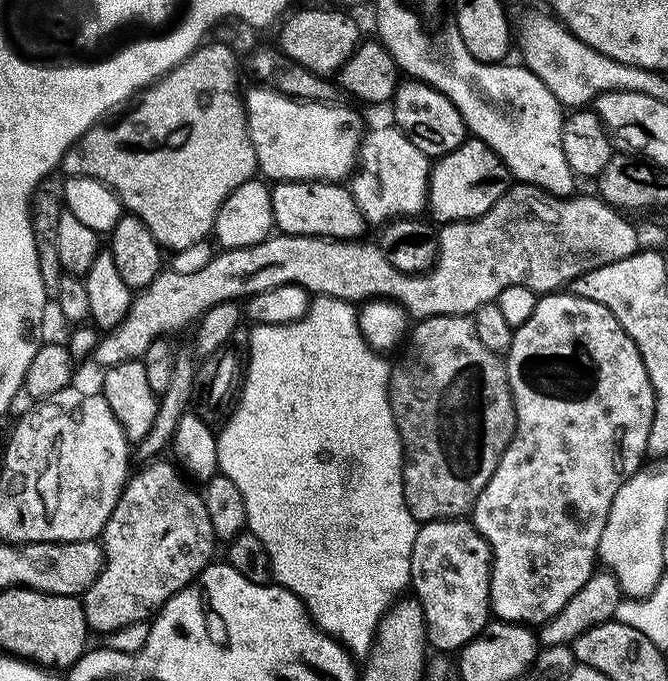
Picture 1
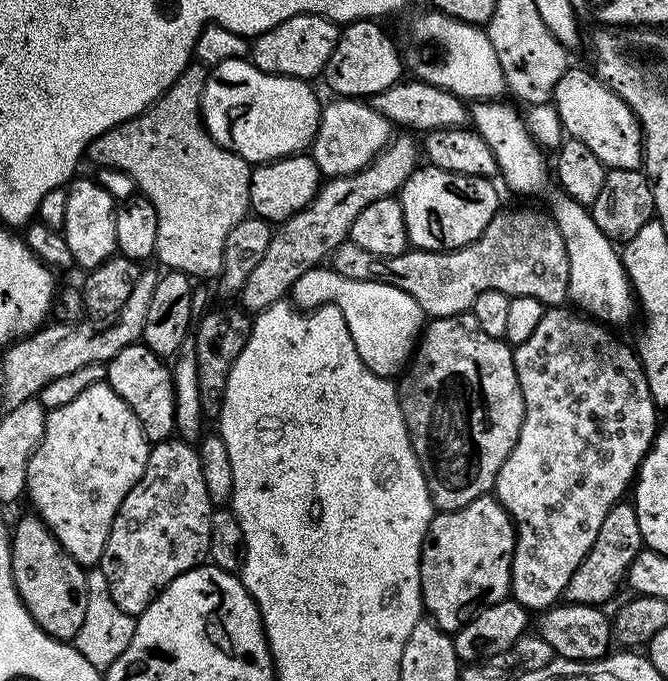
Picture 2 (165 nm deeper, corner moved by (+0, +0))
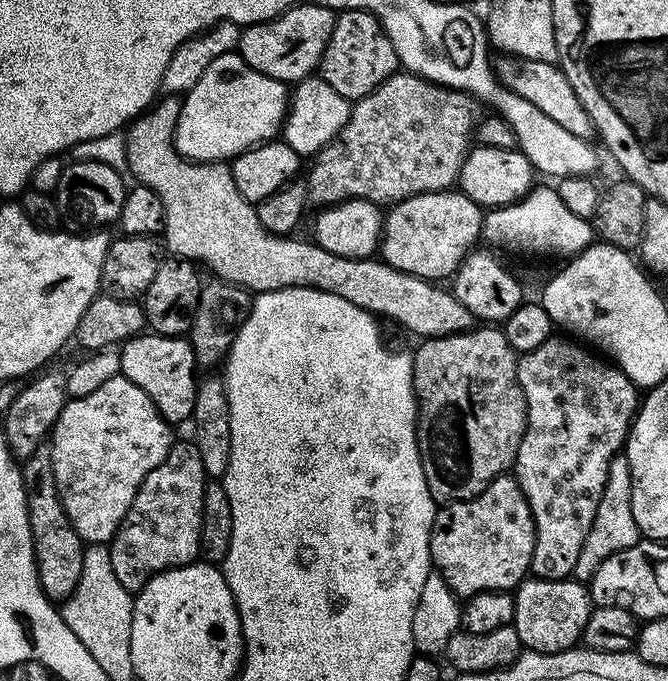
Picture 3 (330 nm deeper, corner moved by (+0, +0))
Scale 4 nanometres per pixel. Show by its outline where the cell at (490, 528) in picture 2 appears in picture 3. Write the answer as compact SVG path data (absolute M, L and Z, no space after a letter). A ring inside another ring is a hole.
M515 475L494 478L482 494L437 507L430 530L432 567L455 596L514 590L529 575L536 541L534 518Z

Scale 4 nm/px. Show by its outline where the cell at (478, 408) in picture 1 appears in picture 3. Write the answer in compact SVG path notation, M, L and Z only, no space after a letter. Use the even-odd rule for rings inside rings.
M473 326L467 332L449 336L430 336L421 344L424 345L418 350L415 349L412 357L412 385L416 391L416 441L422 458L422 470L426 474L426 486L430 490L432 499L437 502L469 500L482 494L482 490L486 490L486 486L490 486L494 478L505 475L515 465L518 446L522 442L528 425L526 398L518 382L518 366L516 365L518 354L512 349L510 342L506 342L506 334L496 326Z

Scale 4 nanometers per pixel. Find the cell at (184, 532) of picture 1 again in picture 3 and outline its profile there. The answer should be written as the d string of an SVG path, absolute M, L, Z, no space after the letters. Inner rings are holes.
M191 439L173 443L171 450L166 454L166 458L158 466L154 466L154 470L150 470L146 474L146 478L142 482L142 486L138 490L138 494L134 498L134 502L130 506L130 510L126 514L126 518L120 523L120 529L116 535L112 537L107 545L110 554L110 566L114 566L114 574L118 578L118 582L122 582L122 586L126 586L126 590L130 593L137 593L150 578L154 578L159 572L165 572L171 568L181 568L187 564L193 563L200 556L200 527L202 526L202 494L204 493L204 485L206 477L204 467L202 466L202 454L198 454L198 446Z

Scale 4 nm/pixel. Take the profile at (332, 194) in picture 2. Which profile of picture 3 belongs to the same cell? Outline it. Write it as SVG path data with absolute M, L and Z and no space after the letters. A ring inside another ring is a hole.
M397 70L369 96L352 104L348 124L311 161L312 169L306 176L309 201L316 206L327 206L343 200L369 200L391 206L418 194L451 189L459 181L460 167L474 140L478 123L476 107L477 101L467 92L444 88L413 72Z

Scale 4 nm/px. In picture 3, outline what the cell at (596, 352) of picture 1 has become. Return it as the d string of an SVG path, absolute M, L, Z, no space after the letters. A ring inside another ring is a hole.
M553 338L542 342L538 350L525 352L516 361L518 382L528 407L528 425L518 446L514 475L522 486L522 494L526 494L536 527L530 572L542 580L567 580L572 576L582 542L586 542L586 534L590 534L594 510L598 510L598 498L602 498L602 486L606 486L610 462L621 455L627 445L628 430L638 407L638 388L623 370L591 347L569 339Z

